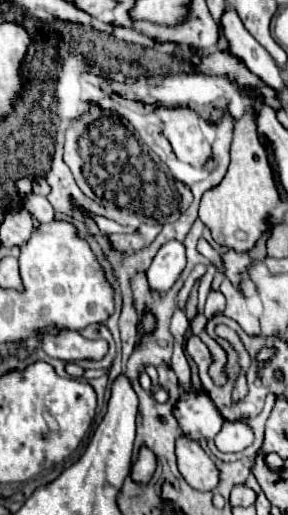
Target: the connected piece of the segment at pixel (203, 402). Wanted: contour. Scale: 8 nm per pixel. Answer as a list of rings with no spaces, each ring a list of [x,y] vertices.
[[[182,390],[172,414],[180,434],[188,440],[212,440],[224,424],[224,418],[210,396],[196,390]]]

